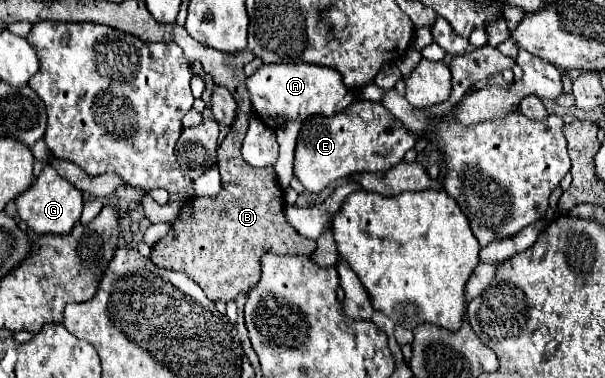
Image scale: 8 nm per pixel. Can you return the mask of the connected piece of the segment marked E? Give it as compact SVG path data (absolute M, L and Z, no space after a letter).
M356 100L332 118L316 114L302 122L294 154L294 174L306 190L322 192L330 182L354 172L388 172L404 160L404 154L416 144L416 140L418 138L396 122L380 102Z

